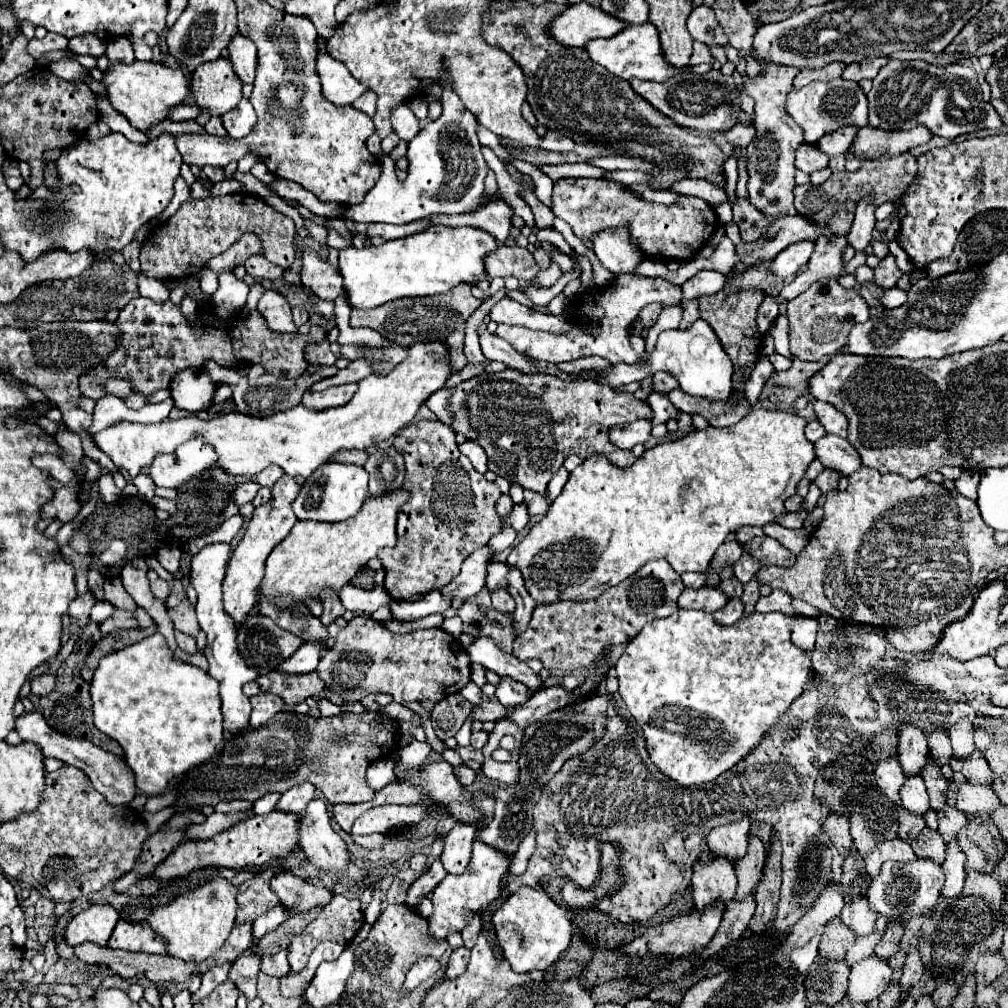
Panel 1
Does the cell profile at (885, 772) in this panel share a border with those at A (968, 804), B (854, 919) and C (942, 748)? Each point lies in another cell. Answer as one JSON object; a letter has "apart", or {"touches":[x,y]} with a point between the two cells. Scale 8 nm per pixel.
{"A":"apart","B":"apart","C":"apart"}

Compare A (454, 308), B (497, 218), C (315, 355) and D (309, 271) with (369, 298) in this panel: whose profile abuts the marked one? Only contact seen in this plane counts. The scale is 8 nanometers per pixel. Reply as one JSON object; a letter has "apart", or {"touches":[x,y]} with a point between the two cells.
{"A":{"touches":[412,296]},"B":{"touches":[468,226]},"C":"apart","D":{"touches":[341,278]}}

